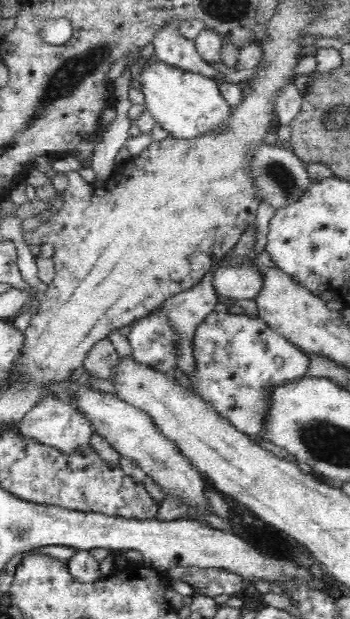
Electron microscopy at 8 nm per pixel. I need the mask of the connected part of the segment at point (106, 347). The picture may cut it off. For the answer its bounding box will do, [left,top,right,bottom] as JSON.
[84,337,119,382]

